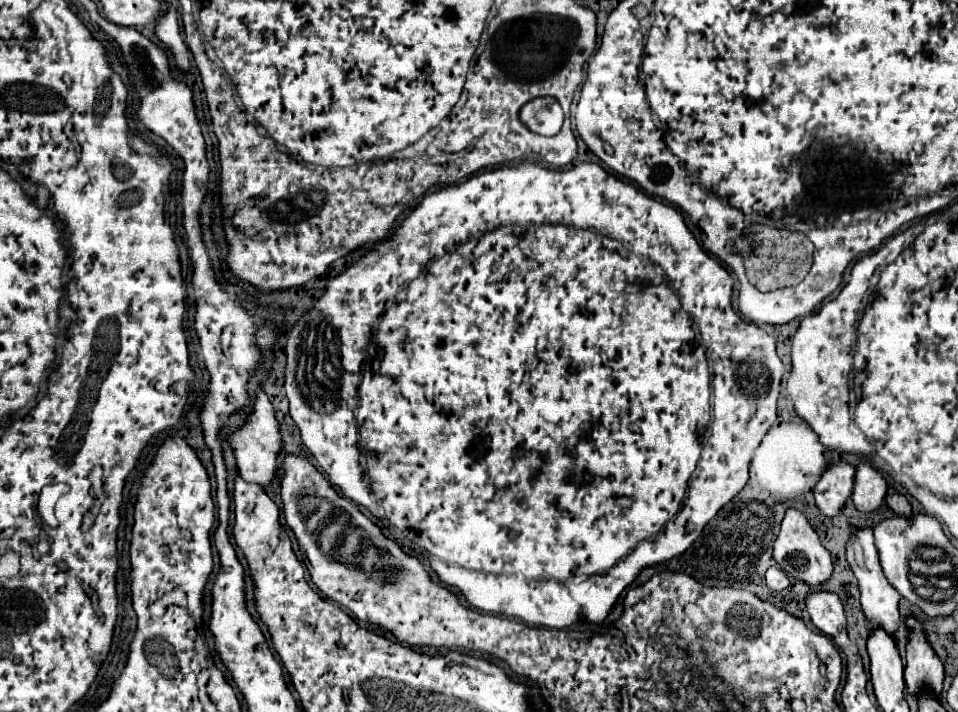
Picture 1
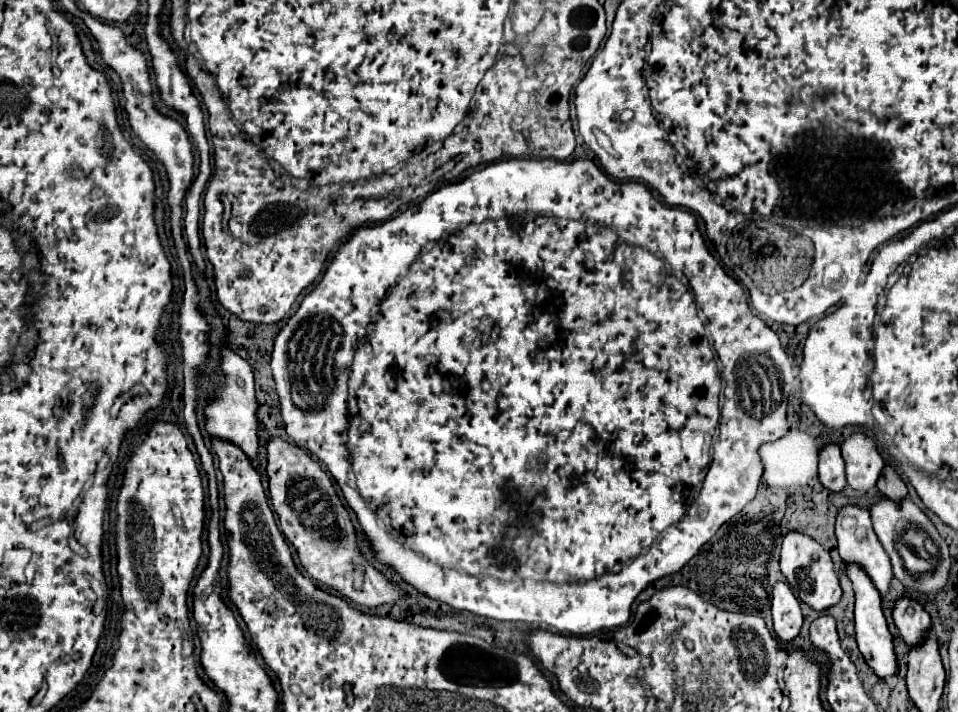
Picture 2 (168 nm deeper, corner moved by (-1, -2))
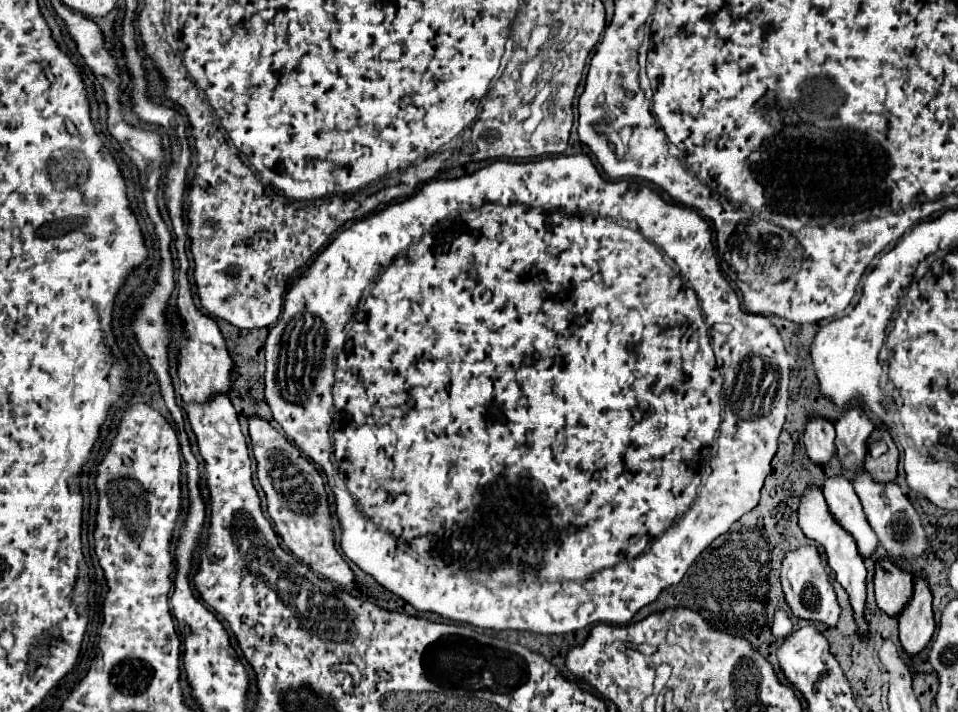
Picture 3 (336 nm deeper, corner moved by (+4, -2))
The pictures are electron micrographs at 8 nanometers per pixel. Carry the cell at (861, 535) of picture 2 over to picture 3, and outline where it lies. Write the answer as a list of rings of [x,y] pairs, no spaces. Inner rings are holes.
[[[845,476],[827,478],[823,484],[823,496],[835,522],[839,522],[839,526],[855,538],[861,556],[863,558],[873,556],[879,542],[875,532],[871,532],[871,526],[867,524],[853,484]]]

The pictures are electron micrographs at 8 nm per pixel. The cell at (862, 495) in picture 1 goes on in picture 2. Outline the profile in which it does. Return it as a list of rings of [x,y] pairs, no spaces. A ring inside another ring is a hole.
[[[850,434],[842,444],[842,458],[846,462],[846,480],[854,490],[870,490],[884,468],[884,460],[876,448],[874,438],[866,434]]]

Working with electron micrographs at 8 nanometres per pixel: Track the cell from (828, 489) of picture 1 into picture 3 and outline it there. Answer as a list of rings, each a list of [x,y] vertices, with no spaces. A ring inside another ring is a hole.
[[[813,416],[805,428],[807,456],[817,464],[825,466],[835,456],[835,428],[825,418]]]

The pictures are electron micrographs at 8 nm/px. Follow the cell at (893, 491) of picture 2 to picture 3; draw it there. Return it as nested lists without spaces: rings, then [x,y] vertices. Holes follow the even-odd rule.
[[[877,432],[879,436],[879,440],[883,440],[887,446],[889,446],[889,450],[883,454],[883,456],[879,456],[879,458],[871,458],[871,456],[867,456],[865,458],[865,470],[871,474],[871,478],[875,480],[875,482],[879,482],[879,484],[887,484],[887,482],[893,482],[895,478],[897,478],[897,460],[899,460],[899,450],[897,450],[897,446],[893,444],[893,440],[891,440],[891,436],[887,434],[887,432]]]

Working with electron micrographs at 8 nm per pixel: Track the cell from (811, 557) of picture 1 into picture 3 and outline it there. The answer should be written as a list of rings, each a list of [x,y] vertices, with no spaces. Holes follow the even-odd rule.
[[[799,546],[795,550],[789,550],[781,560],[781,586],[785,592],[785,600],[791,608],[791,612],[799,618],[813,620],[813,622],[825,622],[829,626],[837,624],[839,618],[839,604],[835,590],[827,578],[827,572],[821,564],[819,552],[815,546]]]

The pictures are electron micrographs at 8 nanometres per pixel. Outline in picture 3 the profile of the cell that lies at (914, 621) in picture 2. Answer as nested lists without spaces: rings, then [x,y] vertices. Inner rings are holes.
[[[879,560],[875,568],[875,596],[877,606],[891,618],[897,618],[911,602],[913,576],[893,566],[891,560]]]

